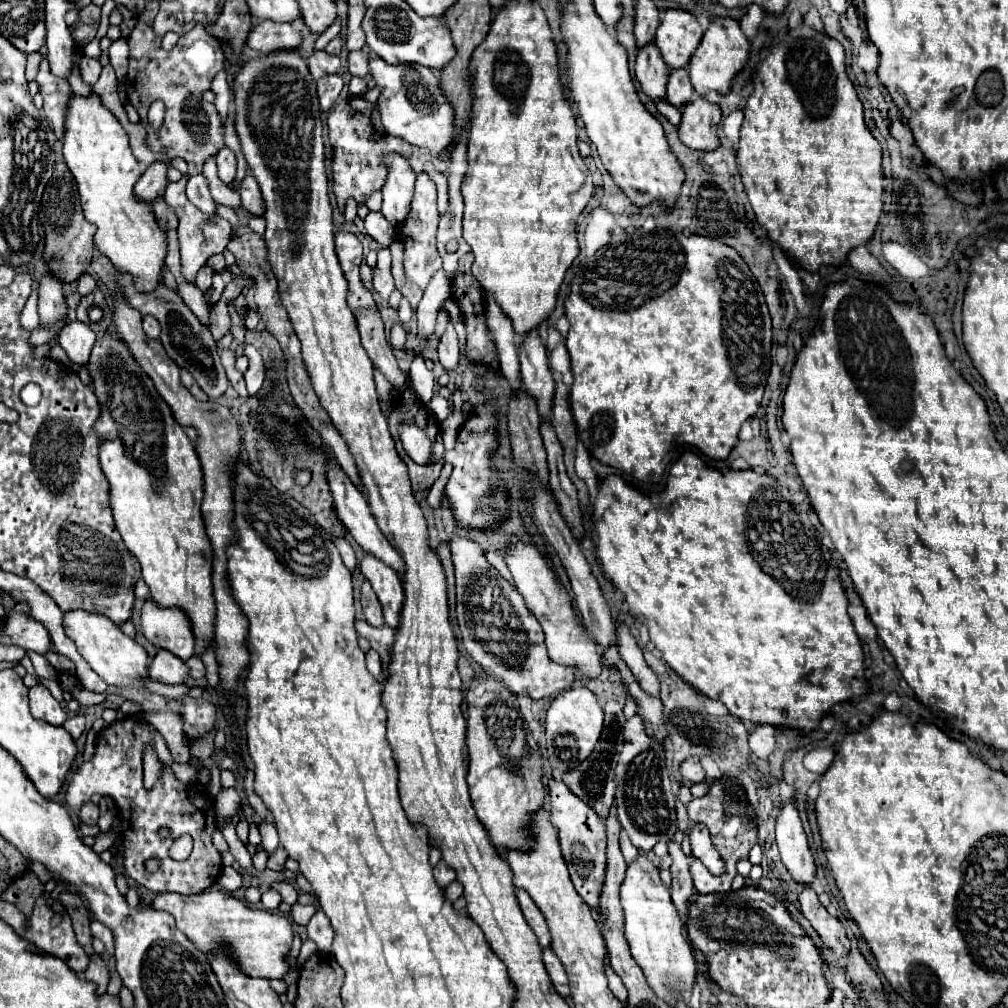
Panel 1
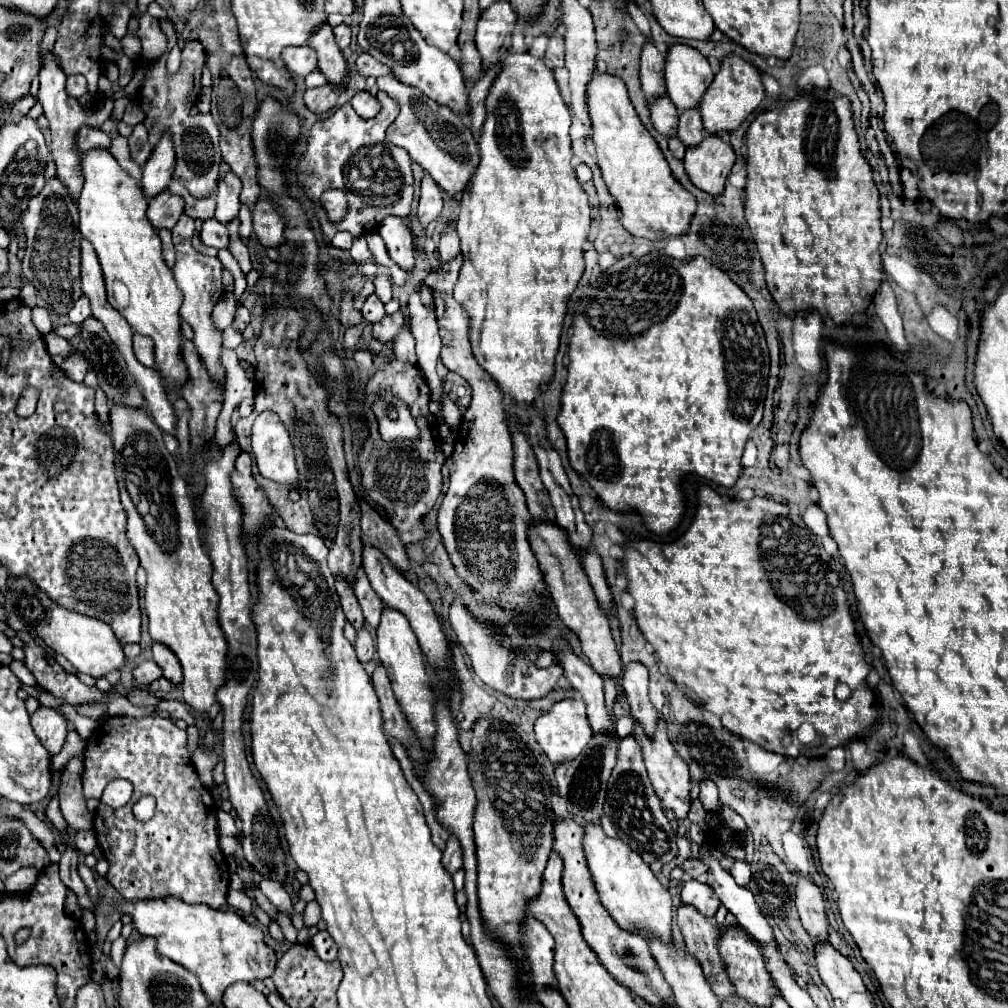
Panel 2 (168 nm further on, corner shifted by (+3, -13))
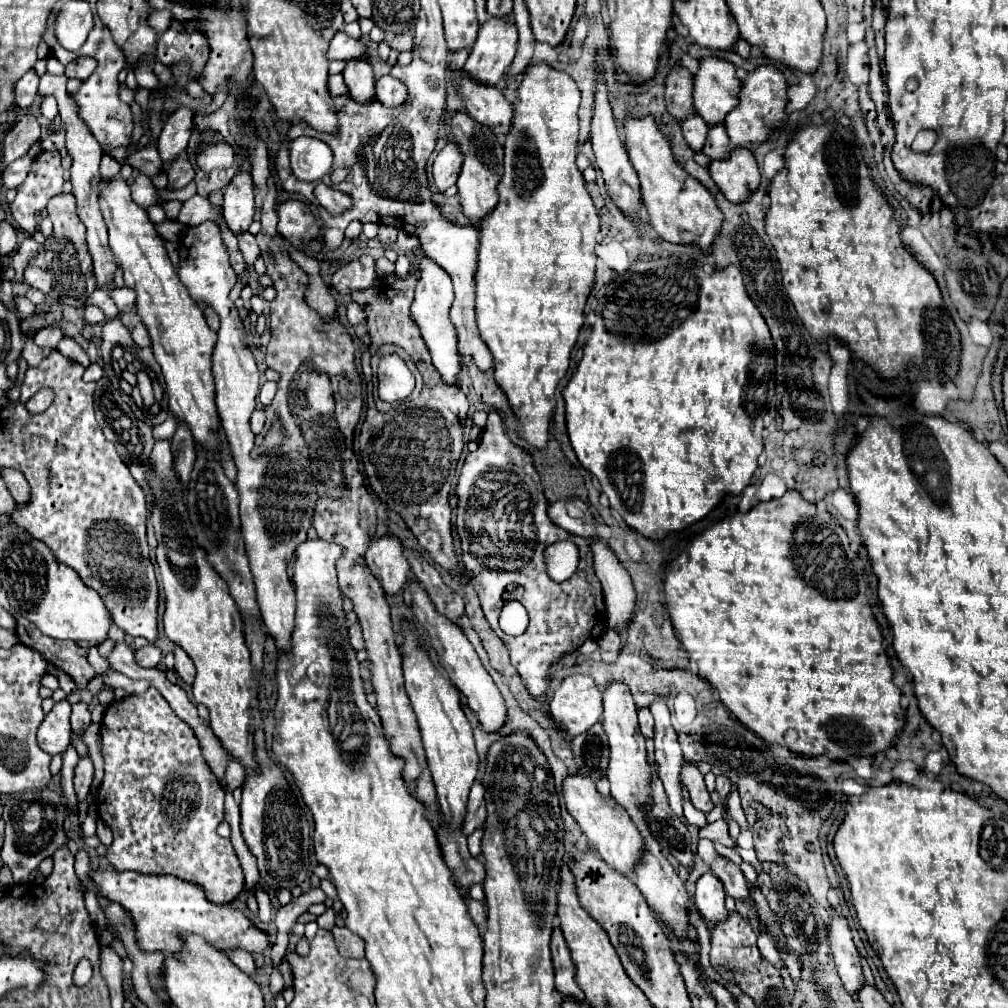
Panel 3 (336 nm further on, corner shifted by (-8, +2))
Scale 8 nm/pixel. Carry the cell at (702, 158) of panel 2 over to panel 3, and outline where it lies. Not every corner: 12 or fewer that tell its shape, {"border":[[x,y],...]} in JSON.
{"border":[[747,148],[713,160],[709,174],[733,204],[761,182]]}

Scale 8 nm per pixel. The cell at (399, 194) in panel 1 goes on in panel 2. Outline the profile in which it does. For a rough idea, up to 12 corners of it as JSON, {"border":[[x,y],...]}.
{"border":[[388,217],[378,233],[394,263],[414,267],[414,237],[404,219]]}

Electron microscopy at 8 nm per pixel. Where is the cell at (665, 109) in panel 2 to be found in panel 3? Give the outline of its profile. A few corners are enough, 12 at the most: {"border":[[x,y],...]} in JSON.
{"border":[[699,114],[681,124],[683,136],[693,152],[703,150],[707,124]]}

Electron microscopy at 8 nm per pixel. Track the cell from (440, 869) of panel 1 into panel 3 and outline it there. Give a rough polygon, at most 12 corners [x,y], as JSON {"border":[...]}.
{"border":[[475,782],[469,794],[463,834],[483,824],[485,788]]}

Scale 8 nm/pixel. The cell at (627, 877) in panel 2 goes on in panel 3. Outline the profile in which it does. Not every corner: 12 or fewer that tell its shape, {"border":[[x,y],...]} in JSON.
{"border":[[579,772],[567,812],[603,862],[633,878],[643,838],[625,808]]}

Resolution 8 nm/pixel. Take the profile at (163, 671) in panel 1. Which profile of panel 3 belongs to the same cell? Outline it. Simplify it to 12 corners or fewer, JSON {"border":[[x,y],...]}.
{"border":[[155,644],[135,650],[141,668],[155,668],[161,662],[161,650]]}

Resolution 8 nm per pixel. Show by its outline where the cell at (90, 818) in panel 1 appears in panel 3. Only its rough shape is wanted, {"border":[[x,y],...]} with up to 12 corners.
{"border":[[79,758],[75,766],[75,792],[81,802],[93,782],[93,762]]}

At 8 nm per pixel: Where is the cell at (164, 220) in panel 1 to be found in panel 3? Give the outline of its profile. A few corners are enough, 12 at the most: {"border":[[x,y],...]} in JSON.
{"border":[[177,156],[167,178],[171,190],[189,184],[195,170],[187,156]]}

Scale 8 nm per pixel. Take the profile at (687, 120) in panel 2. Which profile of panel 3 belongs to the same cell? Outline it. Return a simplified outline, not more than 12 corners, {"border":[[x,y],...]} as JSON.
{"border":[[721,124],[709,126],[703,154],[727,158],[733,150],[727,130]]}

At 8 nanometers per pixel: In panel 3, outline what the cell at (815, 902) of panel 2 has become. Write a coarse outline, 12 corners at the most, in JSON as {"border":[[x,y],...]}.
{"border":[[831,910],[829,944],[849,992],[865,984],[847,920]]}

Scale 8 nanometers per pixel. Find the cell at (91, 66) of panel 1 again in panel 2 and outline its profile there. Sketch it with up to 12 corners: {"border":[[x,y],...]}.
{"border":[[70,75],[66,93],[80,99],[88,93],[84,75]]}

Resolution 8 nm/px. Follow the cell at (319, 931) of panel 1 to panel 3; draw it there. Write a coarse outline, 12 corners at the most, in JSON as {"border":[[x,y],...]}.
{"border":[[335,926],[333,936],[343,958],[363,958],[363,940]]}

